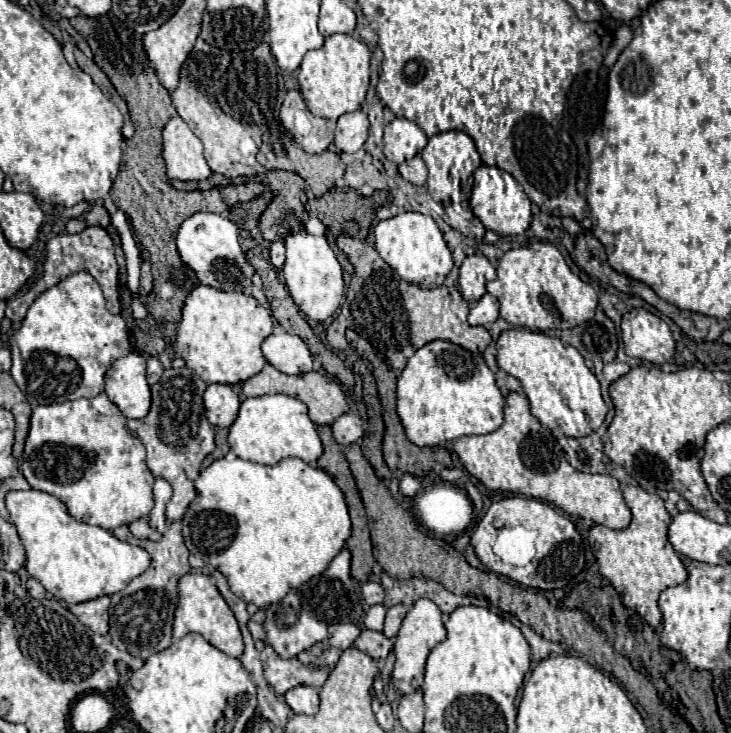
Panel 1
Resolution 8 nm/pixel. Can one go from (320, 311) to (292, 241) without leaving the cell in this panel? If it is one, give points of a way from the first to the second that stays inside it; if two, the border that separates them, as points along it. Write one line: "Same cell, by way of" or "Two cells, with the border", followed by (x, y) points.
Same cell, by way of (303, 271)

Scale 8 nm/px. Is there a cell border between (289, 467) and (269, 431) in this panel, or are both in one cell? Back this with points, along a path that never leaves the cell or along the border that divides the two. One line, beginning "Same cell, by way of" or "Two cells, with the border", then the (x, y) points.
Two cells, with the border (230, 451), (242, 460), (249, 460), (258, 464), (274, 465), (278, 464), (280, 460), (289, 457), (300, 458), (306, 464), (316, 464)

